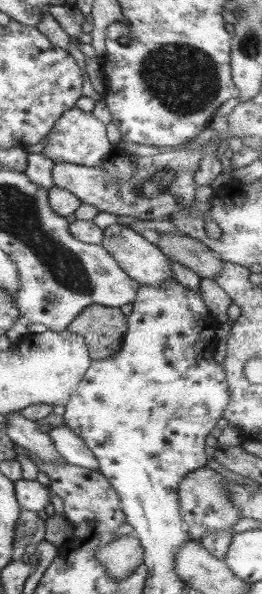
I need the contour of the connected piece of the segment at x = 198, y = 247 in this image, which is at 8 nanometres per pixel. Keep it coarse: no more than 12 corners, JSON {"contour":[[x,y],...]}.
{"contour":[[179,232],[159,233],[154,244],[200,278],[214,279],[222,260]]}

